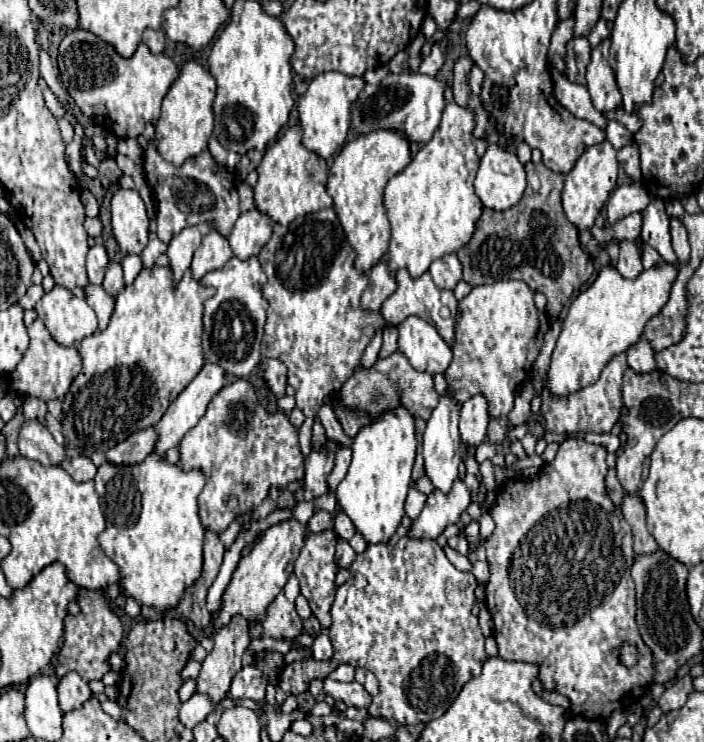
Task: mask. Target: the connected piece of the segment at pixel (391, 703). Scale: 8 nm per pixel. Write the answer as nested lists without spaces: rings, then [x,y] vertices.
[[[400,537],[396,543],[370,543],[356,555],[350,577],[338,587],[332,603],[330,639],[338,663],[364,667],[380,681],[380,693],[368,709],[372,717],[388,717],[400,725],[428,723],[448,711],[466,681],[480,675],[488,655],[478,619],[470,611],[476,601],[476,585],[474,575],[470,571],[458,571],[432,539],[412,541]]]

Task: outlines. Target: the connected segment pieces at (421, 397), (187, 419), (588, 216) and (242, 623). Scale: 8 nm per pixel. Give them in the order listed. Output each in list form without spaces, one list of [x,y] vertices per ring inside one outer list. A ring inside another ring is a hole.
[[[394,353],[386,359],[378,359],[374,369],[370,371],[362,367],[356,369],[356,373],[340,389],[340,395],[344,405],[352,409],[362,409],[368,417],[372,417],[372,413],[378,413],[380,409],[388,409],[388,405],[396,405],[396,397],[404,397],[404,405],[408,405],[408,411],[414,417],[422,417],[424,421],[430,417],[438,401],[432,375],[424,371],[416,371],[402,353]]]
[[[204,363],[204,367],[200,369],[200,373],[188,383],[188,387],[178,395],[178,399],[168,407],[168,411],[164,413],[164,417],[156,423],[156,429],[160,433],[160,441],[156,443],[154,451],[160,453],[160,455],[164,455],[170,447],[178,447],[180,441],[182,441],[182,437],[184,437],[184,433],[198,423],[198,419],[206,413],[206,407],[208,407],[210,399],[224,385],[228,385],[228,373],[220,365],[216,365],[216,363]]]
[[[606,139],[598,145],[588,147],[580,159],[576,161],[574,169],[566,175],[566,183],[564,183],[564,191],[562,191],[562,205],[564,205],[564,213],[566,217],[580,229],[590,229],[594,225],[594,219],[598,217],[600,209],[604,207],[604,203],[608,201],[610,193],[616,187],[616,177],[618,177],[618,159],[616,159],[616,149],[612,147],[612,143]]]
[[[236,615],[228,625],[214,633],[214,649],[202,661],[202,669],[196,679],[196,691],[206,693],[212,703],[220,703],[230,689],[232,677],[242,667],[242,655],[248,645],[250,631],[246,631],[246,619]]]

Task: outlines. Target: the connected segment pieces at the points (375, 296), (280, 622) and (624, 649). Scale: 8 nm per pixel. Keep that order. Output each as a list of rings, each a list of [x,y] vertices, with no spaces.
[[[380,259],[372,269],[370,269],[370,283],[362,295],[362,305],[364,309],[380,309],[382,301],[396,291],[396,277],[388,269],[388,261]]]
[[[292,575],[288,579],[288,585],[280,591],[280,595],[277,595],[266,611],[267,615],[263,621],[265,635],[280,638],[298,637],[302,633],[302,619],[294,609],[294,601],[298,595],[298,579]]]
[[[622,645],[620,649],[618,649],[618,655],[620,655],[620,661],[624,663],[624,665],[634,665],[636,663],[636,649],[632,647],[632,645]]]

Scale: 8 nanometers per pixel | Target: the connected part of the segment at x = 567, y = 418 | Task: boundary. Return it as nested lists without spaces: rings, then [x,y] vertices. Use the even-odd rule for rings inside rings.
[[[620,353],[608,361],[608,365],[602,369],[602,375],[596,383],[572,393],[572,409],[568,407],[568,397],[554,397],[546,391],[546,387],[540,389],[542,399],[542,415],[546,419],[546,429],[552,433],[610,433],[614,423],[620,417],[620,381],[624,375],[626,365],[626,353]]]

